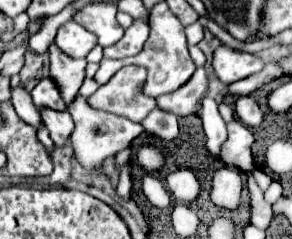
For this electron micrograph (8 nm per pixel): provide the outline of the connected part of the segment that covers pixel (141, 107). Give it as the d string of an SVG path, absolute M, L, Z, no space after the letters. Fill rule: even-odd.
M122 67L106 85L88 97L88 103L96 109L122 113L132 121L142 121L156 107L156 99L142 93L146 75L146 67Z

